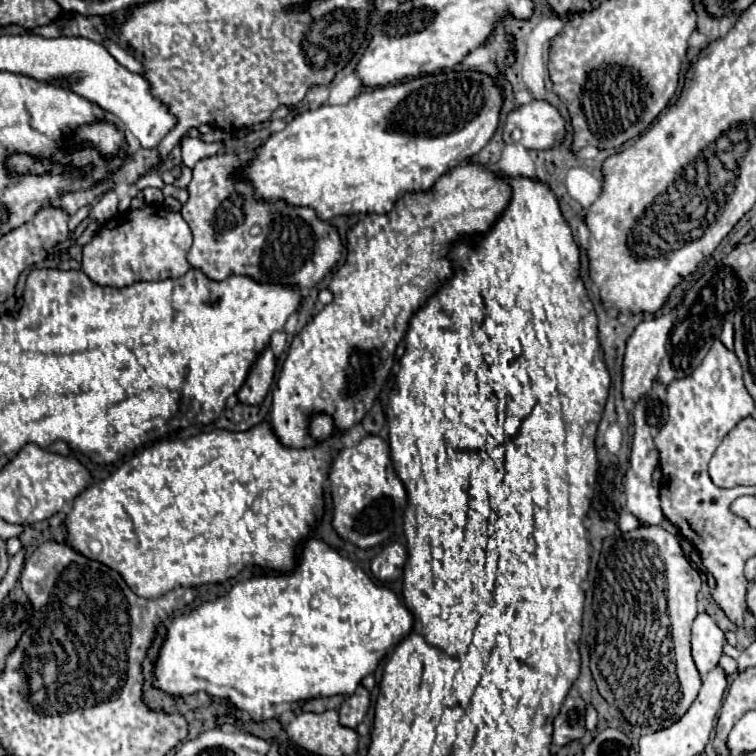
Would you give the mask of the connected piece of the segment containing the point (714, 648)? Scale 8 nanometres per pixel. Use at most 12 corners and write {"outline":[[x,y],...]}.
{"outline":[[706,612],[692,626],[692,658],[702,676],[722,656],[724,632]]}

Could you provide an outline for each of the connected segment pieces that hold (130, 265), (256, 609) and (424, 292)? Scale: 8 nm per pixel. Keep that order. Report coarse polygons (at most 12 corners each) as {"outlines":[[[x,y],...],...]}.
{"outlines":[[[162,206],[108,220],[84,246],[100,286],[180,278],[192,232]],[[310,538],[174,618],[156,686],[278,718],[352,696],[412,612]],[[462,164],[346,232],[294,336],[272,428],[306,448],[372,408],[462,236],[510,202]]]}

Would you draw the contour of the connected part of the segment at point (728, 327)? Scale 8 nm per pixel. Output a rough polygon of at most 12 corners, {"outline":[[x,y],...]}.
{"outline":[[723,322],[720,340],[734,349],[734,328]]}

